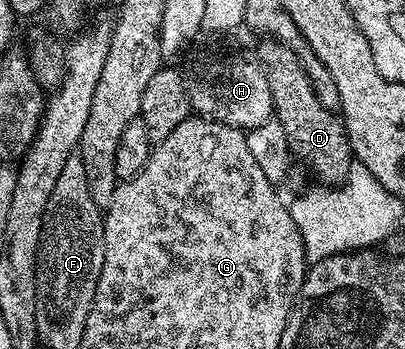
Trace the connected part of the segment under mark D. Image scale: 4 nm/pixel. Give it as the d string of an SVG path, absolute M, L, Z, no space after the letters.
M261 40L257 46L256 61L260 62L271 88L275 120L287 132L290 151L305 161L305 166L321 184L340 184L349 174L351 151L345 135L344 121L334 111L323 108L307 76L307 72L290 50L276 40Z

